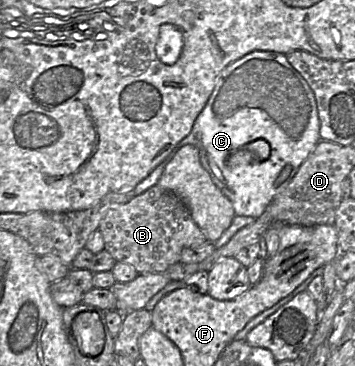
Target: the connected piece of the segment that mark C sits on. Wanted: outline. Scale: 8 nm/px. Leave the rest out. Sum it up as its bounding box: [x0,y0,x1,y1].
[133,51,320,219]

